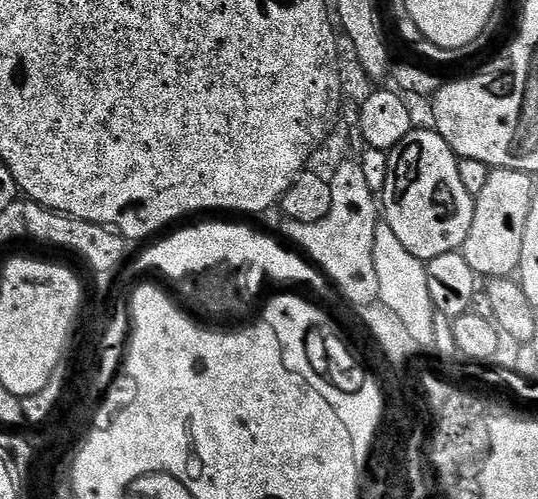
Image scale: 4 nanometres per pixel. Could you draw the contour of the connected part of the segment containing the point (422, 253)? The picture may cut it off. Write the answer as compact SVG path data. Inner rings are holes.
M415 127L405 135L405 139L401 139L401 143L390 149L386 157L387 178L383 181L383 197L381 193L381 217L393 229L393 235L397 235L404 250L424 263L437 259L437 255L462 250L473 223L475 199L472 190L467 190L463 182L463 173L459 170L460 158L456 157L449 143L445 143L445 139L434 128Z

